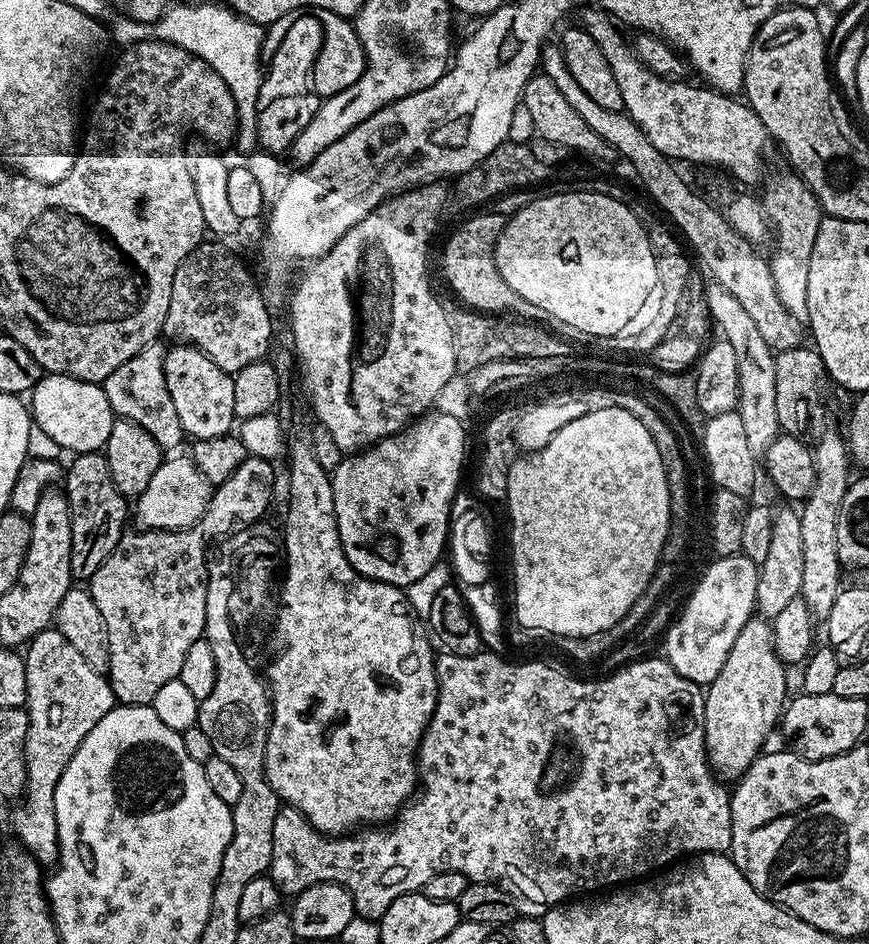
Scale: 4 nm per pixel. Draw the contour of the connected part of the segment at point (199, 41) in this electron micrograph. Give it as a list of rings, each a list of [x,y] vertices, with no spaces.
[[[176,4],[173,8],[171,5],[153,24],[141,24],[139,20],[123,18],[117,22],[116,29],[111,29],[110,36],[120,46],[137,44],[153,36],[174,46],[182,46],[202,58],[216,71],[218,78],[230,86],[230,94],[234,94],[238,121],[234,144],[241,148],[242,153],[248,154],[257,147],[256,113],[262,103],[260,87],[264,84],[264,76],[260,73],[260,56],[264,52],[265,29],[220,4]]]

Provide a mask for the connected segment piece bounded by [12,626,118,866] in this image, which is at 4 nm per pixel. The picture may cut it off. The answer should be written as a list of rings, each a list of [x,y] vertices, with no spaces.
[[[49,626],[33,640],[29,640],[23,659],[28,692],[28,734],[24,739],[28,784],[24,788],[22,799],[15,805],[17,808],[12,812],[12,832],[21,840],[17,841],[24,850],[36,859],[37,864],[52,866],[60,859],[58,822],[54,814],[54,790],[58,786],[58,778],[62,778],[62,770],[66,770],[70,758],[74,758],[78,746],[82,746],[86,734],[90,734],[90,730],[94,730],[94,726],[102,722],[102,718],[111,708],[117,707],[118,701],[112,692],[109,677],[104,672],[94,670],[94,666],[90,666],[90,662],[86,662],[86,658],[82,658],[82,654],[78,654],[78,650],[74,650],[74,646],[70,646],[70,642],[66,642],[66,638],[57,632],[55,627]]]

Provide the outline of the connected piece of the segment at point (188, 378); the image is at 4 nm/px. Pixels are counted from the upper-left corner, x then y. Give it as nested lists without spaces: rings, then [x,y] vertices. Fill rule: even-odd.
[[[183,342],[177,348],[169,347],[164,354],[164,373],[170,398],[174,398],[174,410],[178,410],[178,420],[185,433],[192,440],[205,440],[227,436],[237,423],[234,414],[234,382],[232,376],[219,368],[205,352]]]

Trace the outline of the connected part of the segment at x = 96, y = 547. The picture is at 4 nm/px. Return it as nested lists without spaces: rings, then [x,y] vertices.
[[[99,451],[82,453],[68,468],[66,495],[70,506],[72,541],[70,542],[70,570],[80,582],[91,581],[92,575],[114,554],[118,542],[126,534],[124,523],[130,520],[129,501],[114,486],[108,459]]]

